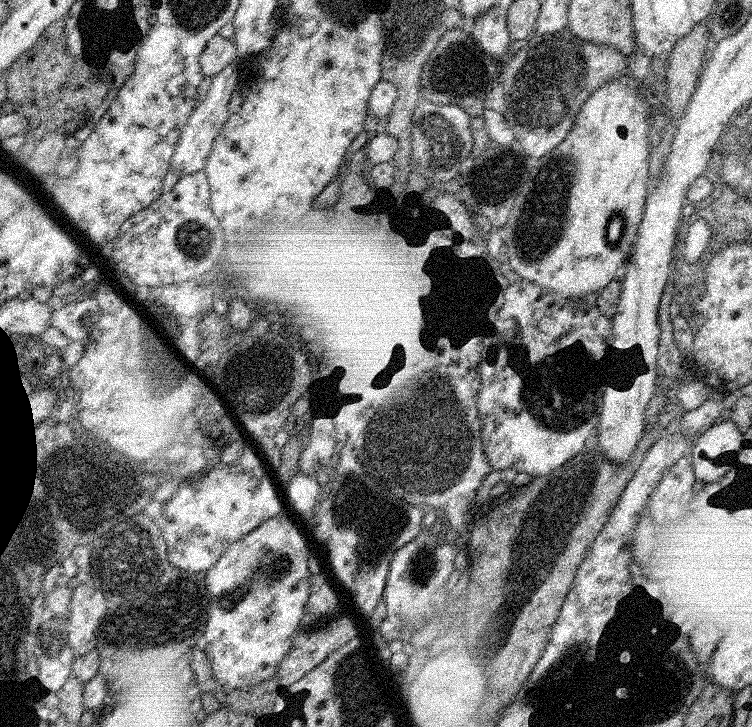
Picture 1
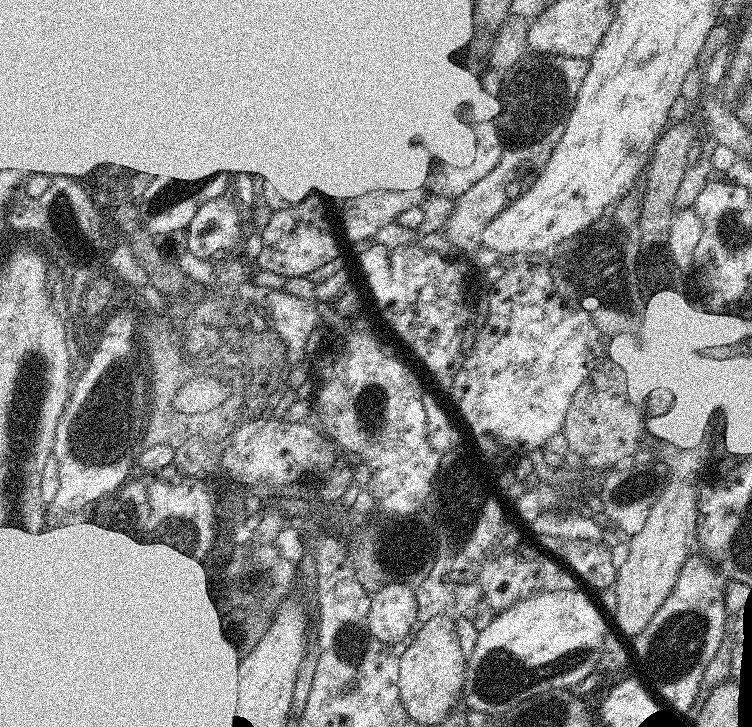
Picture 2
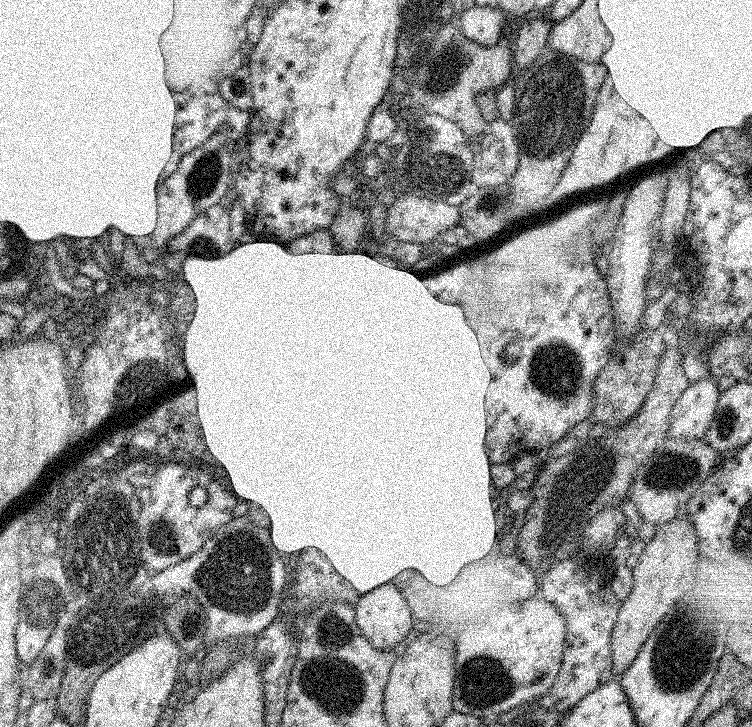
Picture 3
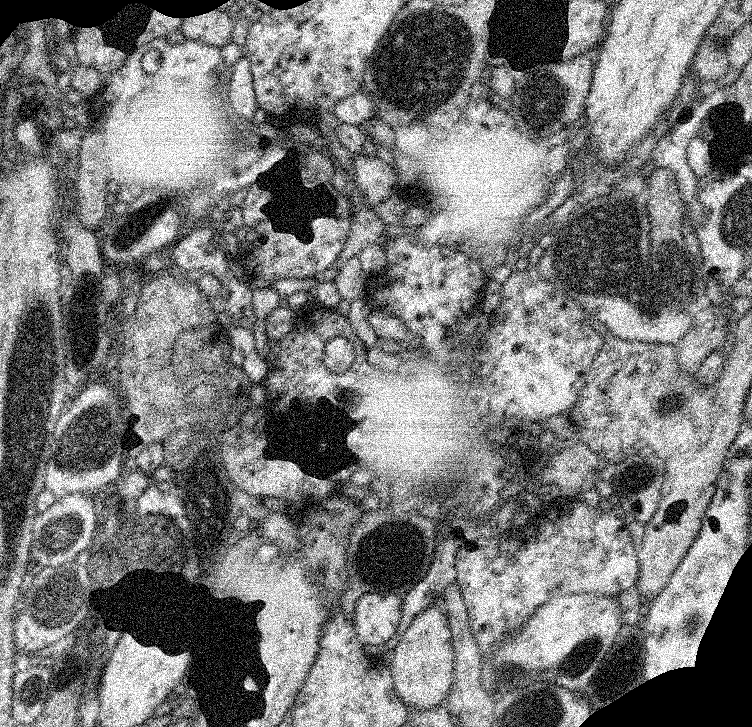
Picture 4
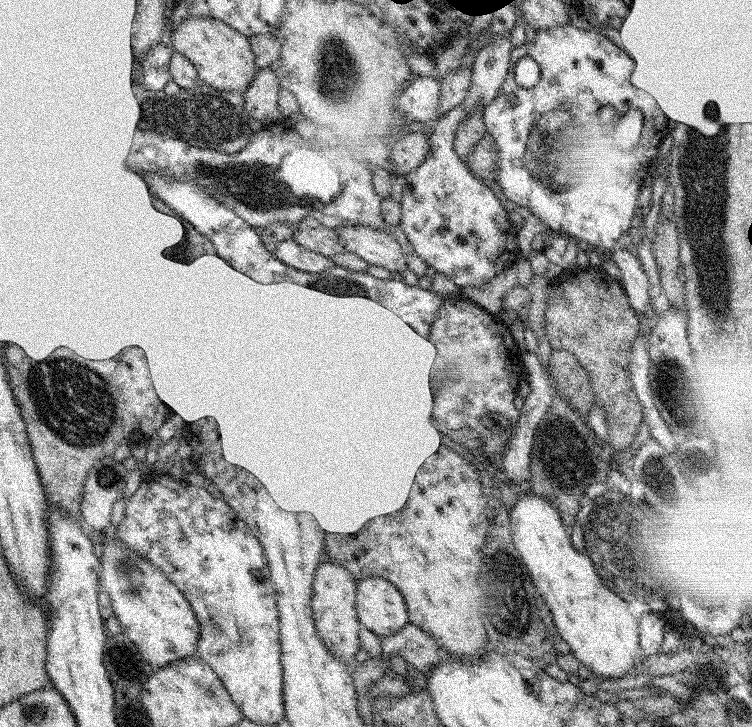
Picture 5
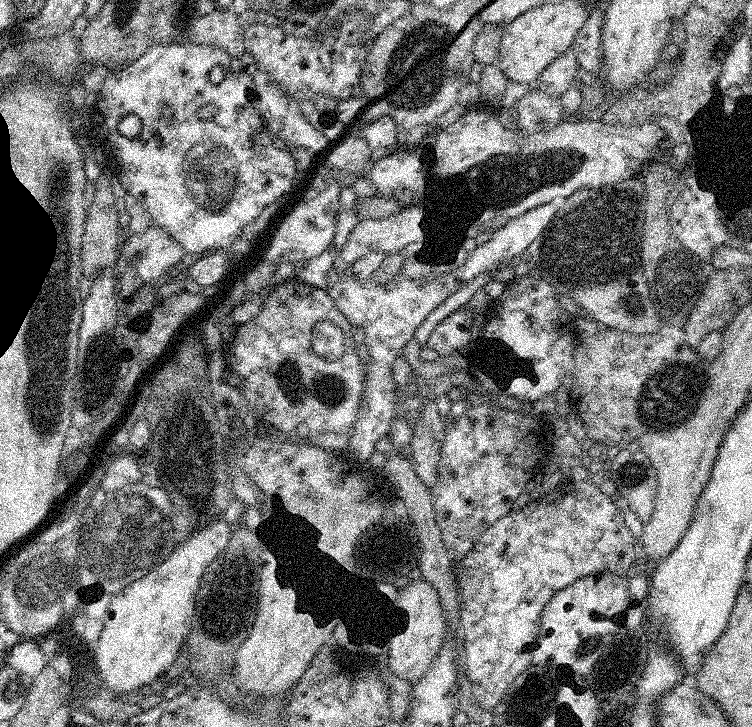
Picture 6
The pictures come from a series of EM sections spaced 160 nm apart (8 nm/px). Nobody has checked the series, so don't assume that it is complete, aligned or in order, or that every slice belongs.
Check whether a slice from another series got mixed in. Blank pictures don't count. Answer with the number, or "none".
none

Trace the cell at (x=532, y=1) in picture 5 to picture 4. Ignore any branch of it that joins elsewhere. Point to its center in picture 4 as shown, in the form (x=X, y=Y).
(x=212, y=27)

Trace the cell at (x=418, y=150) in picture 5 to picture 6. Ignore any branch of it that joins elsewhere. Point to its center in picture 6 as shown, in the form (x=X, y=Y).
(x=345, y=152)

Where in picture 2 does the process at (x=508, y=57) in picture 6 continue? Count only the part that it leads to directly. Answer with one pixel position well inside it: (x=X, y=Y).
(x=574, y=27)

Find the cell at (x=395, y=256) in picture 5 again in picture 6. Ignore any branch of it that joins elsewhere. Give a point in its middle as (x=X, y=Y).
(x=411, y=226)

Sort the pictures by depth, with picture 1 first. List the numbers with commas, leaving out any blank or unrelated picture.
1, 3, 2, 4, 6, 5

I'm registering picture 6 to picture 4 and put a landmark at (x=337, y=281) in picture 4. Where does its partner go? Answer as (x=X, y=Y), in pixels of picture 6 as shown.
(x=323, y=268)

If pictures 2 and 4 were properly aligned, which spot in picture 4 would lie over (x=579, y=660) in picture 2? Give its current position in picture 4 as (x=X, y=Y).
(x=568, y=668)

